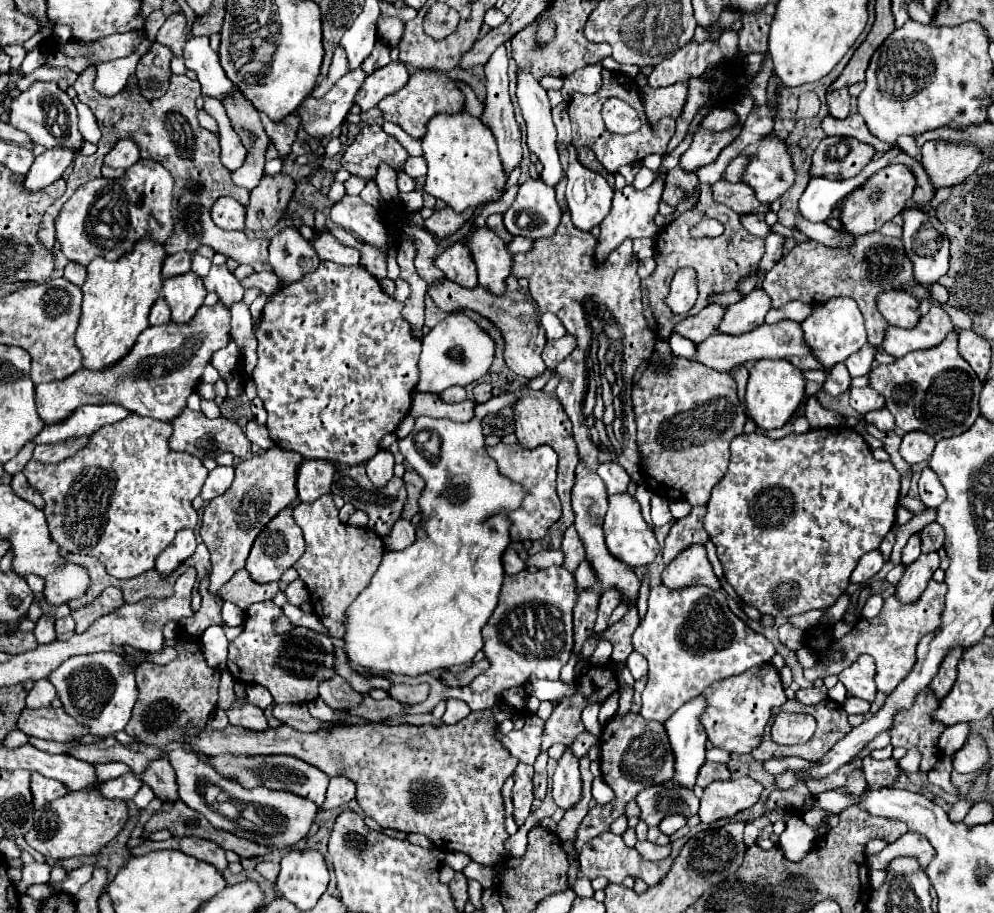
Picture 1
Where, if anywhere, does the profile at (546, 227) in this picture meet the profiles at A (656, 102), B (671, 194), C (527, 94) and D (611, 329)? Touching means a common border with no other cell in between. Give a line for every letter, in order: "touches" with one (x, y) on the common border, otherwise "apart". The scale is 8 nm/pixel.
A: apart
B: apart
C: touches (545, 183)
D: touches (553, 231)

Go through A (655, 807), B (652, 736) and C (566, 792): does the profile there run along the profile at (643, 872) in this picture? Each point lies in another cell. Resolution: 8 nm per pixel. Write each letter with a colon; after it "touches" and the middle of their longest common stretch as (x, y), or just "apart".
A: apart
B: touches (592, 838)
C: apart

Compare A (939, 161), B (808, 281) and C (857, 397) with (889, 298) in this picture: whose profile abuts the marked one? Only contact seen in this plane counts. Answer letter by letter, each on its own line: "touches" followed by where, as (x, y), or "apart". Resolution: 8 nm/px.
A: apart
B: touches (876, 303)
C: apart

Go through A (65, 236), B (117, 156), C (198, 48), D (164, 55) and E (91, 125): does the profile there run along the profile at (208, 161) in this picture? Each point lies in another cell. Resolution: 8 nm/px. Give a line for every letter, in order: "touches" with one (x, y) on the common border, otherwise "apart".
A: touches (172, 190)
B: touches (121, 139)
C: touches (200, 86)
D: touches (154, 98)
E: touches (95, 116)

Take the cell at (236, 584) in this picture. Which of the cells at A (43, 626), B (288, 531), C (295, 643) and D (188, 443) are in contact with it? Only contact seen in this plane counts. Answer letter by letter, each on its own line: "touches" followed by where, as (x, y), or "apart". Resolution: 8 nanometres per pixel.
A: apart
B: touches (255, 580)
C: touches (257, 602)
D: apart

